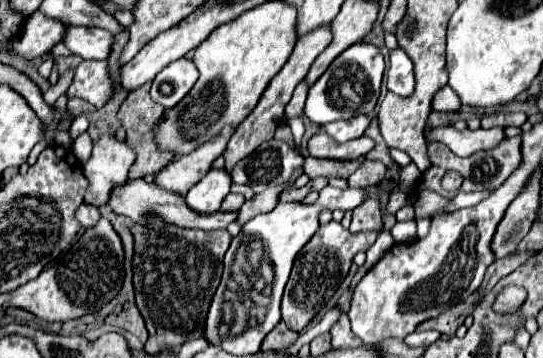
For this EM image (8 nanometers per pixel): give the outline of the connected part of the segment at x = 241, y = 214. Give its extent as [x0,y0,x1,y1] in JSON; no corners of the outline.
[237,185,285,225]

